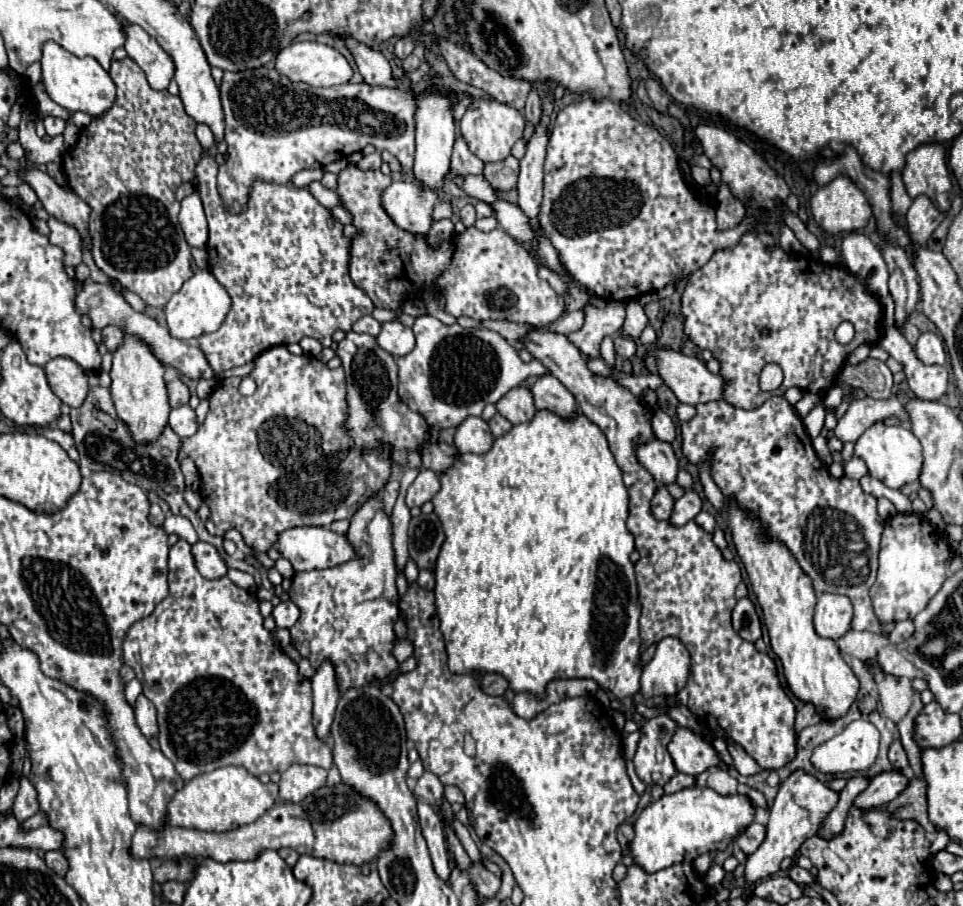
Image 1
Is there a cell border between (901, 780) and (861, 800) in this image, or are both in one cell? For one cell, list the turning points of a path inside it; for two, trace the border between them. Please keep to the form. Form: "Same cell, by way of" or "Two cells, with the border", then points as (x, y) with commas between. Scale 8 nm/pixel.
Same cell, by way of (873, 797)

